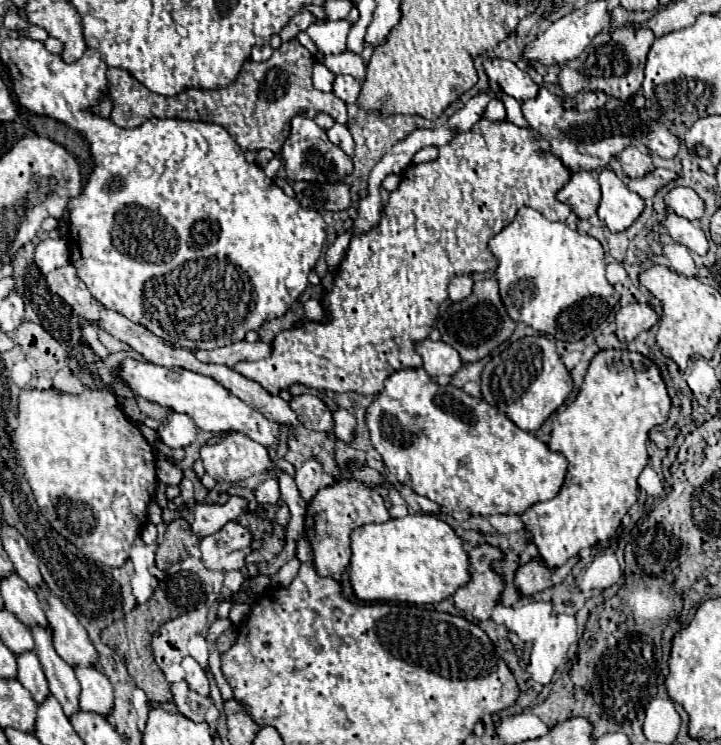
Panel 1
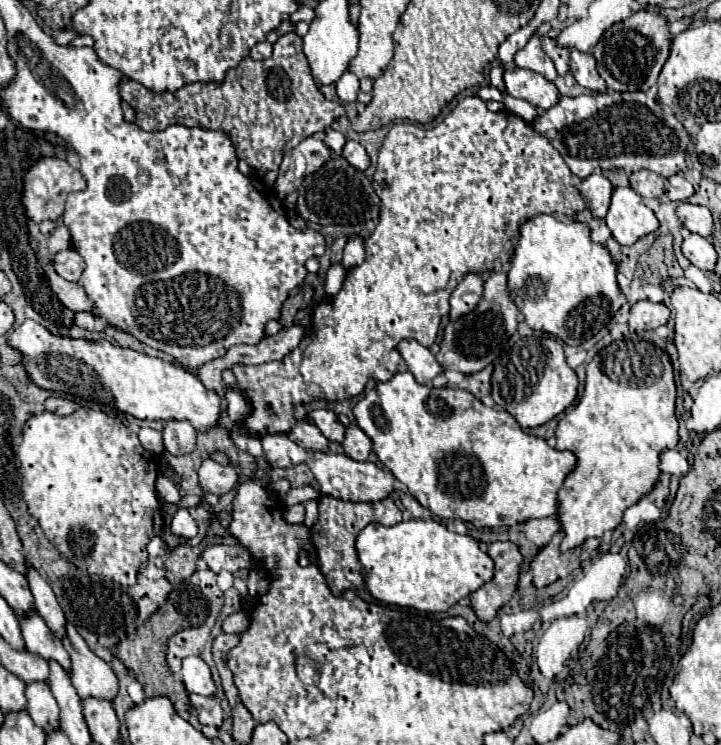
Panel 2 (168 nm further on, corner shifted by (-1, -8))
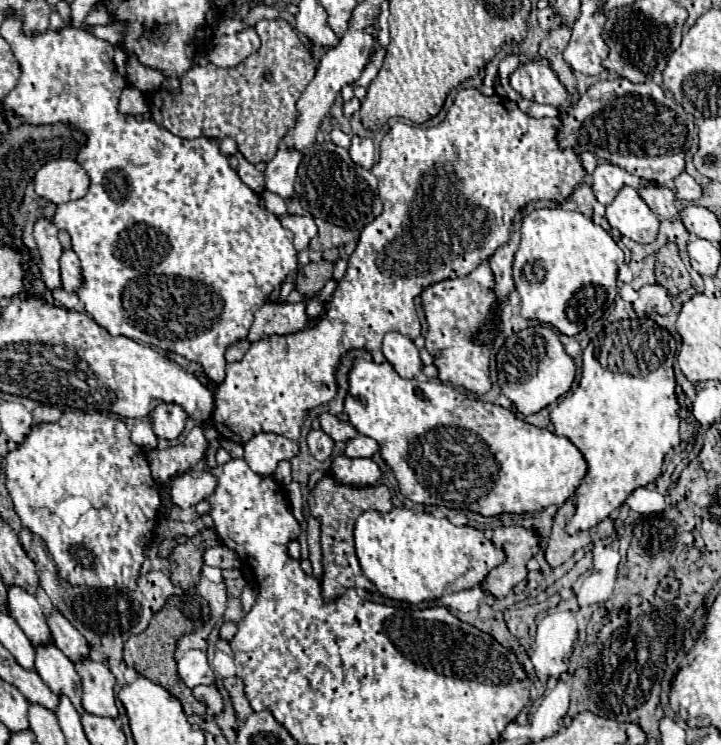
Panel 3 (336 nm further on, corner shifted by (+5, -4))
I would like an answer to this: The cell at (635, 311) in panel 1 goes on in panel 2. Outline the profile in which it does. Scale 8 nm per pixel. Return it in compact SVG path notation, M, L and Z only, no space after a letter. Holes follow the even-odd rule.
M642 300L632 306L628 324L630 324L630 330L634 330L636 334L642 334L644 330L654 330L666 324L668 318L670 318L670 308L666 304Z

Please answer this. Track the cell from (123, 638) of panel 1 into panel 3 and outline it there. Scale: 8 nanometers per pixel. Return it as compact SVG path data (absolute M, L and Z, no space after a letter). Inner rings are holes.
M172 596L168 600L168 604L162 608L162 612L158 612L158 616L154 616L154 620L150 620L146 632L140 632L138 636L130 636L130 640L123 647L123 660L128 666L133 667L140 676L154 680L156 684L166 688L174 698L178 698L182 702L183 710L187 716L204 715L206 707L194 698L192 690L180 680L180 676L176 672L176 662L174 662L176 640L182 634L192 632L196 628L194 622L180 612L180 600L182 600L182 596Z

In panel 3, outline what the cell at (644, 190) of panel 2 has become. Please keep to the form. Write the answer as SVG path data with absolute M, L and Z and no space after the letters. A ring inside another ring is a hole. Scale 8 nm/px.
M650 182L646 188L640 188L638 194L650 206L650 210L654 214L658 214L660 218L674 220L674 216L678 214L676 206L674 206L676 196L674 196L674 190L672 188L666 188L666 186L660 186L656 182Z

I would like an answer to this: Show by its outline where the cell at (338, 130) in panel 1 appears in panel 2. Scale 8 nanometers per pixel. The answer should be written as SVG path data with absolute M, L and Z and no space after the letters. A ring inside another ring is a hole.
M348 140L344 150L342 150L342 156L358 170L366 170L370 166L370 156L366 154L364 146L360 146L360 142L354 142L354 140Z

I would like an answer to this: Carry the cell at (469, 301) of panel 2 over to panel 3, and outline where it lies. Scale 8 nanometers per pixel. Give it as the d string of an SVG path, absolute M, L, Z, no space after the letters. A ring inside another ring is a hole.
M482 262L468 276L454 278L454 280L442 280L438 284L428 286L422 292L422 304L424 304L426 322L428 322L426 348L428 348L428 352L432 352L436 356L434 364L440 370L438 378L444 384L464 388L478 396L490 390L488 356L490 356L492 342L486 346L474 346L470 342L470 336L478 330L500 324L498 316L496 316L496 296L494 296L492 288L494 288L492 270L490 270L488 262Z

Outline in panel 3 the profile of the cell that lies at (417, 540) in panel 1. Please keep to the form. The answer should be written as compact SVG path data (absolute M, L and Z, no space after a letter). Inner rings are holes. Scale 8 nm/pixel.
M392 508L390 512L364 512L356 520L354 540L364 576L378 588L382 596L408 604L438 600L446 594L474 588L486 578L492 568L504 564L506 560L504 552L486 540L480 530L470 526L458 528L446 518L436 518L428 512L412 512L408 508Z

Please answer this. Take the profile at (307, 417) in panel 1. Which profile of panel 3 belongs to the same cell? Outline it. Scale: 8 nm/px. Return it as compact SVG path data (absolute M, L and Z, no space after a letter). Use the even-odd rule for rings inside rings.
M324 412L322 416L320 416L320 426L322 426L322 430L332 438L332 440L342 440L342 442L346 442L346 440L350 440L350 438L354 438L358 432L356 432L356 428L350 424L350 422L342 422L342 420L338 420L336 416L332 416L332 414L328 414L328 412Z

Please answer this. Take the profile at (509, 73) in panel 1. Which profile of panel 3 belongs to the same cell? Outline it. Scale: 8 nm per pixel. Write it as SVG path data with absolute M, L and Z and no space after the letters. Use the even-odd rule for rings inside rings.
M534 60L520 64L510 74L510 86L526 100L550 106L564 106L568 100L566 88L560 84L556 74L550 70L546 60Z

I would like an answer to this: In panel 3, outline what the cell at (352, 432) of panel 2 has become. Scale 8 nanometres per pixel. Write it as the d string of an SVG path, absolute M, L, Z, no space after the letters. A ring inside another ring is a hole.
M356 434L354 438L350 438L350 440L346 442L344 454L346 454L348 458L372 458L372 454L376 454L378 448L380 448L380 446L378 446L376 440L368 438L368 436L364 436L364 434Z

